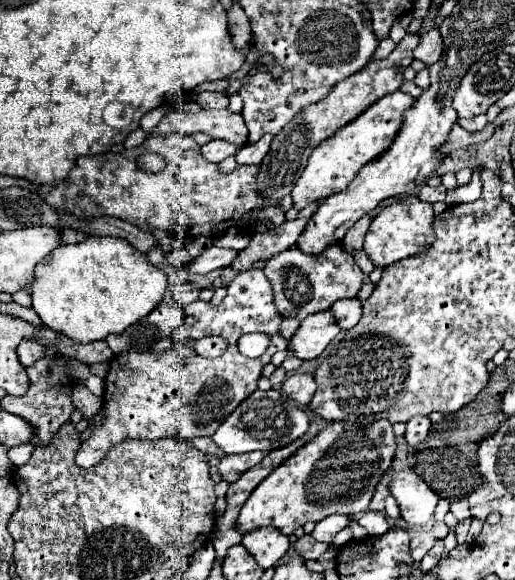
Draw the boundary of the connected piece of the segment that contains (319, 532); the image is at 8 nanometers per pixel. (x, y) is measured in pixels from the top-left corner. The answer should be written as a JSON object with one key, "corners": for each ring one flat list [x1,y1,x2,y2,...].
{"corners":[[339,514,327,516,327,518,323,518,321,522,317,522,317,526,315,526,315,530,313,530,311,536,313,536,317,542,331,544,331,540,337,536,337,532,341,532,343,528,347,528,349,522,351,522,351,516,339,516]]}

